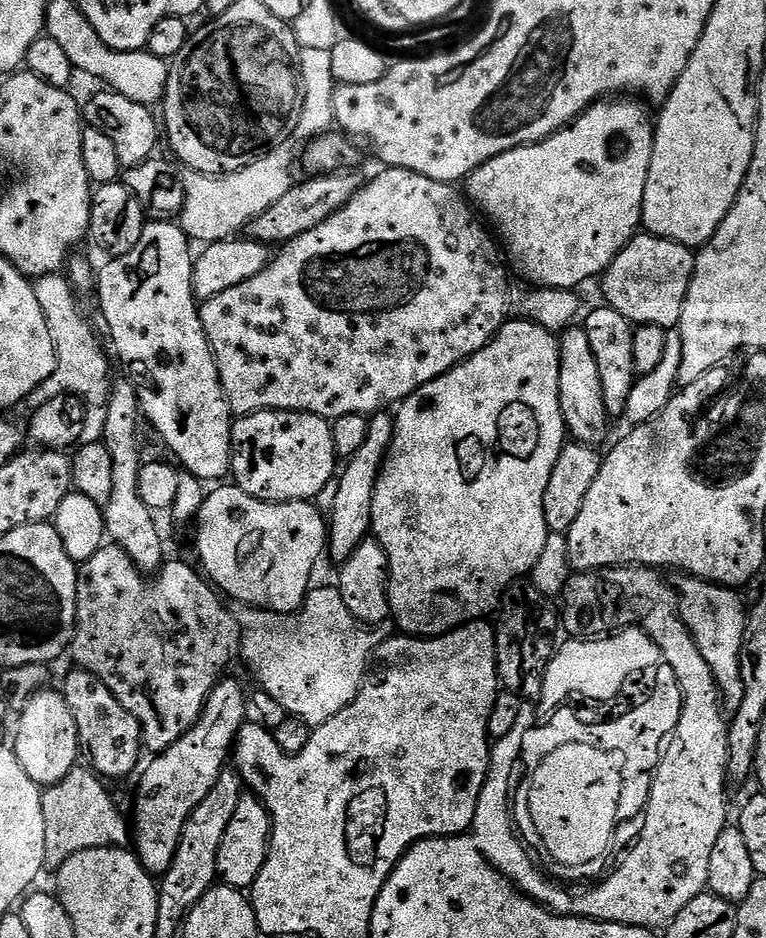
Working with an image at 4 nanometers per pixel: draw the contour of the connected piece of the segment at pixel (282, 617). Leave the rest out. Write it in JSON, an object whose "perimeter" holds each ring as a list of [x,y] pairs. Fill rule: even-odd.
{"perimeter":[[[313,587],[305,596],[303,604],[295,612],[287,614],[265,612],[251,606],[240,606],[237,609],[234,619],[238,625],[239,655],[244,655],[245,662],[256,667],[259,687],[284,707],[289,717],[319,726],[354,702],[366,683],[378,640],[368,633],[371,631],[365,625],[356,621],[350,610],[346,610],[346,602],[342,602],[339,587]]]}

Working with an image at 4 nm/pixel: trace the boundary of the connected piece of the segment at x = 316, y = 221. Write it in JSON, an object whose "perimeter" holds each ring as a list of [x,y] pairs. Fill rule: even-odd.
{"perimeter":[[[348,171],[316,174],[308,178],[312,180],[304,180],[301,184],[300,181],[293,183],[292,188],[286,190],[286,194],[278,198],[278,202],[274,202],[274,206],[270,206],[268,210],[262,210],[258,218],[248,223],[247,235],[269,246],[283,246],[289,240],[306,234],[306,230],[312,230],[314,226],[318,226],[326,218],[342,210],[342,206],[346,206],[346,202],[350,202],[350,198],[354,198],[356,191],[361,188],[362,180]]]}

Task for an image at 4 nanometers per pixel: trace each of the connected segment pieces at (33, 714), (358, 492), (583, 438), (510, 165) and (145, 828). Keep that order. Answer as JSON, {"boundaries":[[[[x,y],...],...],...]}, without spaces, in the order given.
{"boundaries":[[[[38,691],[24,703],[18,712],[20,721],[16,724],[16,757],[22,770],[26,770],[28,777],[38,786],[60,783],[77,767],[76,759],[82,756],[78,726],[74,722],[74,714],[70,714],[70,706],[66,706],[59,691],[48,691]]],[[[387,411],[375,413],[368,422],[366,443],[358,450],[358,454],[347,457],[345,464],[348,465],[345,468],[343,465],[339,473],[338,494],[334,498],[334,510],[326,520],[326,552],[329,557],[332,555],[333,565],[339,566],[346,563],[350,554],[358,550],[360,543],[369,539],[372,531],[374,490],[393,438],[393,417]]],[[[573,326],[559,333],[558,339],[558,394],[567,435],[575,443],[600,446],[608,436],[610,417],[602,398],[602,378],[598,375],[598,361],[594,358],[594,349],[590,347],[590,338],[583,326]]],[[[636,98],[597,102],[568,127],[538,144],[523,144],[506,154],[498,154],[498,158],[490,158],[490,162],[468,177],[467,199],[486,220],[488,215],[487,223],[498,236],[500,231],[499,239],[506,245],[511,267],[520,268],[529,285],[579,289],[579,284],[603,274],[610,262],[614,262],[618,253],[637,235],[642,224],[642,202],[656,137],[654,116],[648,113],[647,107],[647,103]]],[[[221,679],[214,690],[210,690],[195,726],[166,751],[152,758],[144,773],[139,773],[140,797],[136,800],[134,851],[147,872],[163,874],[167,872],[170,862],[174,862],[186,818],[190,818],[194,806],[210,794],[214,782],[218,782],[225,772],[227,764],[224,763],[227,760],[229,763],[236,736],[249,719],[250,704],[246,694],[244,698],[243,686],[236,680],[228,679]]]]}

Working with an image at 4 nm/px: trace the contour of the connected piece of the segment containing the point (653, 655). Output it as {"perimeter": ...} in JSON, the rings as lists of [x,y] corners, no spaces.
{"perimeter":[[[628,626],[619,632],[612,638],[598,642],[580,642],[578,640],[581,639],[570,638],[566,644],[561,643],[547,666],[539,703],[551,706],[574,690],[582,690],[584,694],[596,698],[606,698],[618,690],[625,673],[640,674],[644,668],[654,667],[663,659],[661,648],[642,628]]]}

